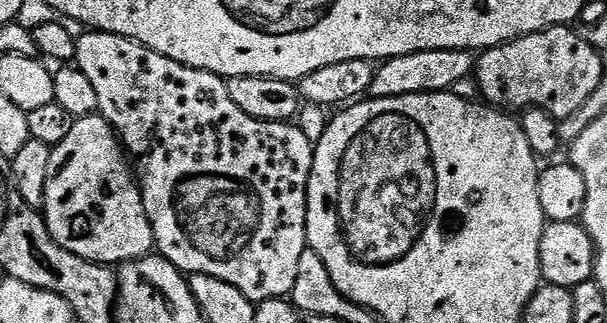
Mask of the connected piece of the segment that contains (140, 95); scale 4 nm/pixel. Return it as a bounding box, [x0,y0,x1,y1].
[74,29,314,305]

